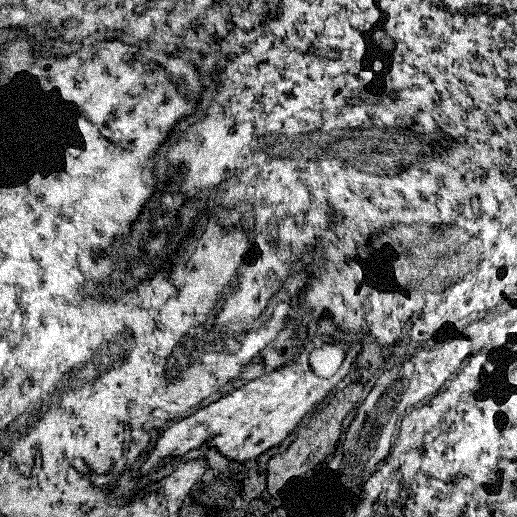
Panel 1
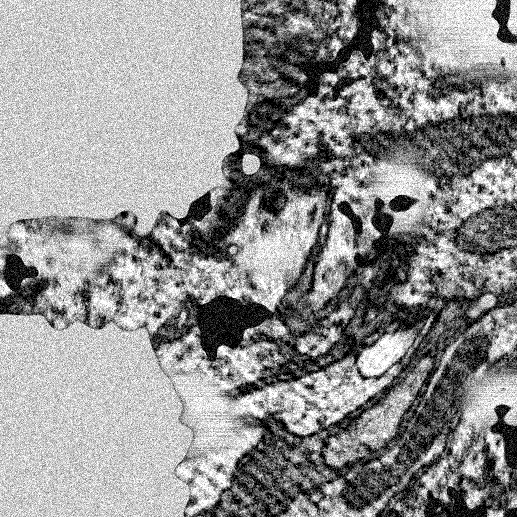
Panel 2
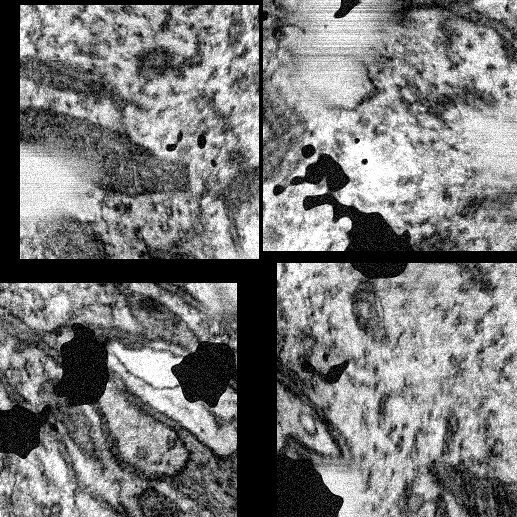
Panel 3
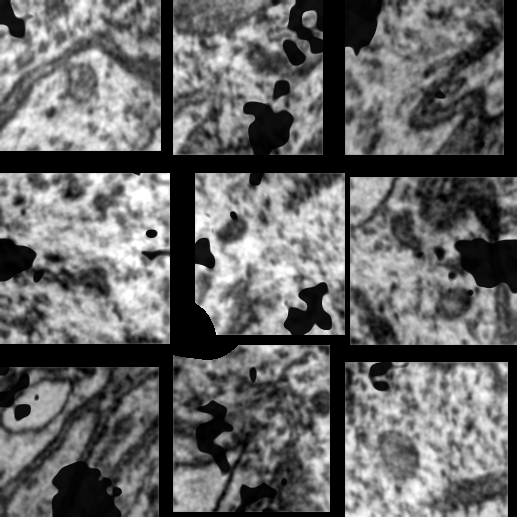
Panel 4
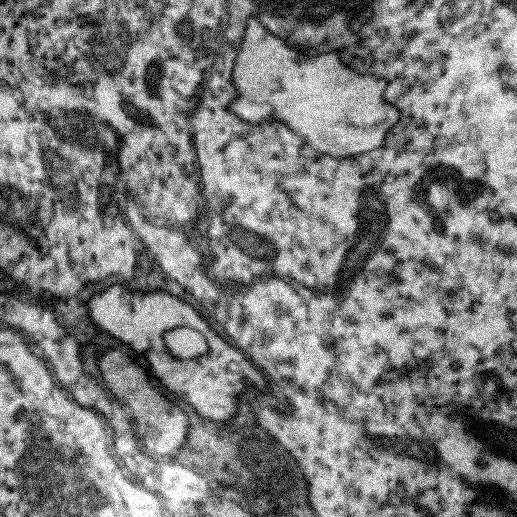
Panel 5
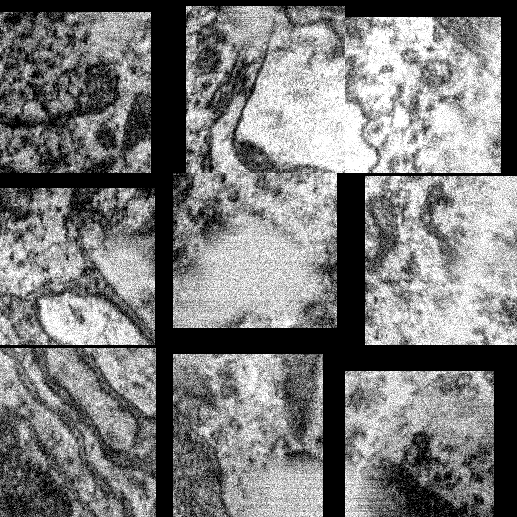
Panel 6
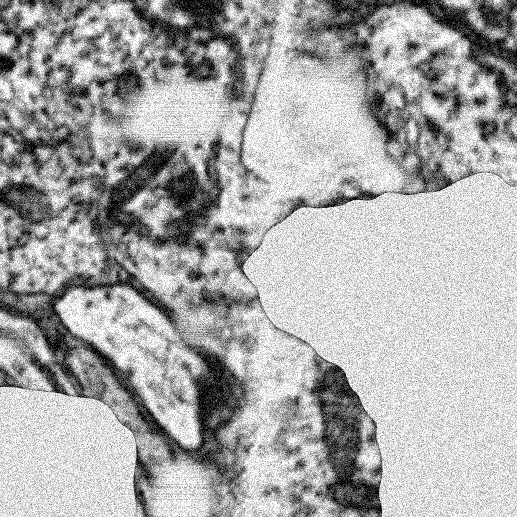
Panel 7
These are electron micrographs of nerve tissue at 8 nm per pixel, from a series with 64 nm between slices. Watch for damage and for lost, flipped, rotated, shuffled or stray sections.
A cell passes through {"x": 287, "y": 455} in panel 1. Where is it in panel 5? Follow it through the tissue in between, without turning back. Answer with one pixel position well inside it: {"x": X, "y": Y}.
{"x": 161, "y": 424}

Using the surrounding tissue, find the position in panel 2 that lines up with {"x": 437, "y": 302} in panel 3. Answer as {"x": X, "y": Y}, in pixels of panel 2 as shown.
{"x": 135, "y": 299}

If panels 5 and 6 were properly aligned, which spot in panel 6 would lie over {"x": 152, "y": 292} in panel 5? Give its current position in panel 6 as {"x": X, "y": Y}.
{"x": 100, "y": 307}

